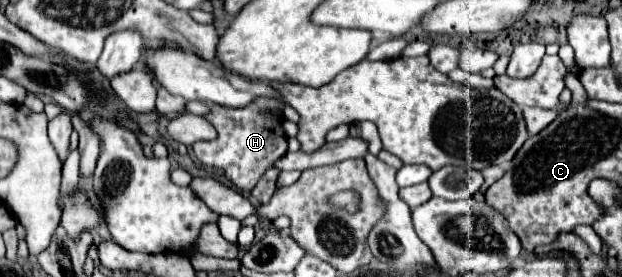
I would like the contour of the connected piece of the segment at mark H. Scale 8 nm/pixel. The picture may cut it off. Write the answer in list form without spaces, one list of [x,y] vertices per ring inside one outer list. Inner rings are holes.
[[[259,97],[251,105],[243,109],[229,109],[221,105],[213,105],[213,113],[207,115],[207,119],[217,129],[219,137],[215,141],[197,141],[193,145],[195,157],[205,167],[217,167],[223,169],[225,177],[233,181],[237,189],[253,189],[259,181],[259,177],[273,167],[277,159],[281,159],[287,153],[287,137],[281,127],[279,117],[267,117],[261,115],[261,109],[283,109],[281,101]]]

